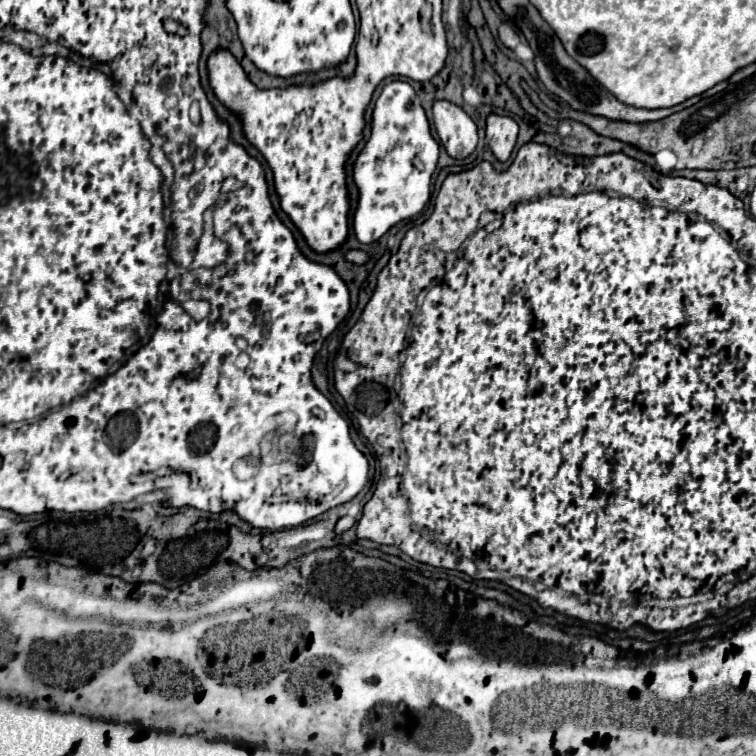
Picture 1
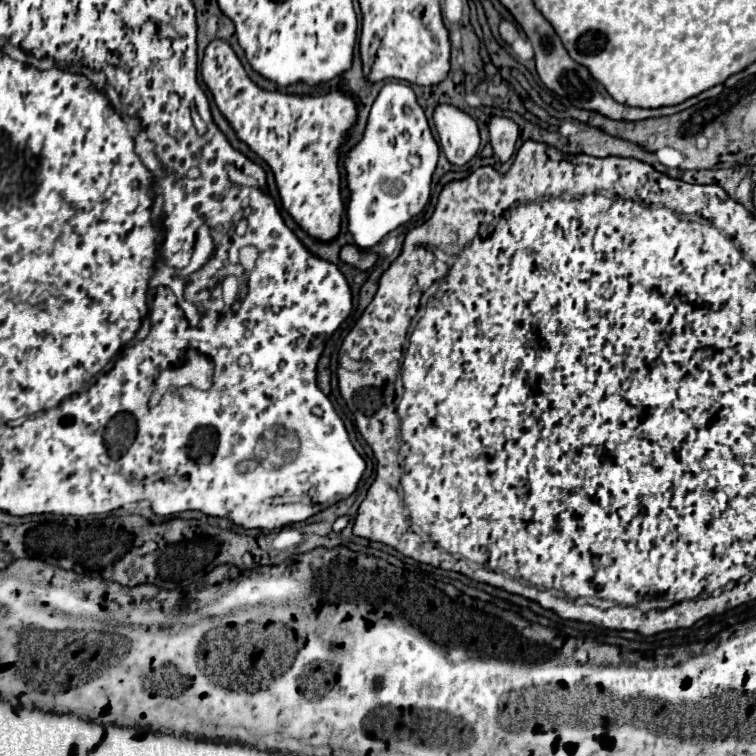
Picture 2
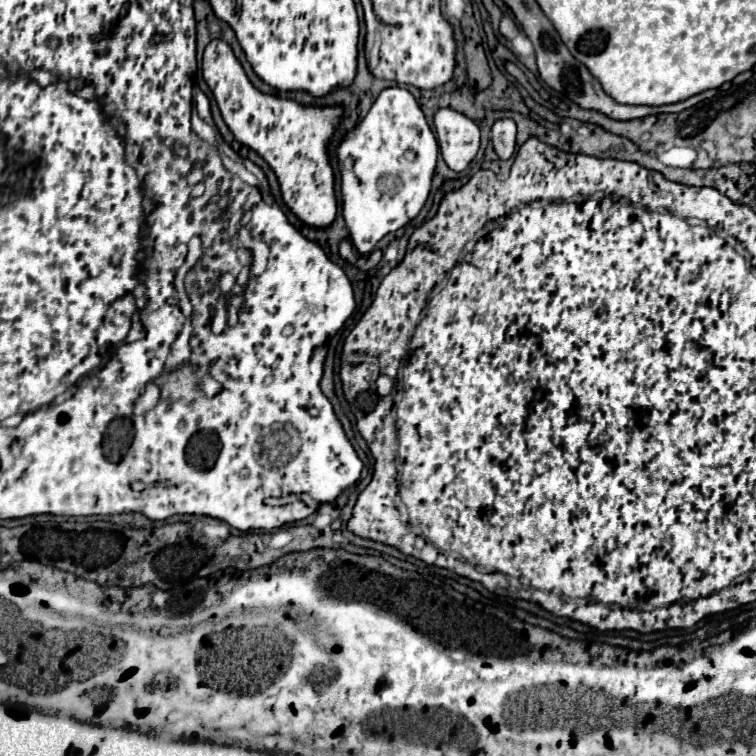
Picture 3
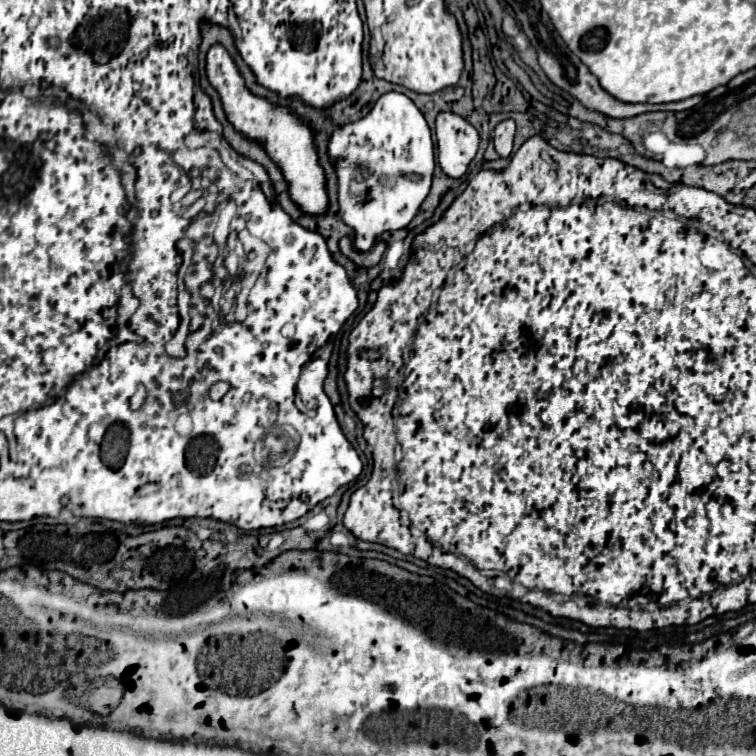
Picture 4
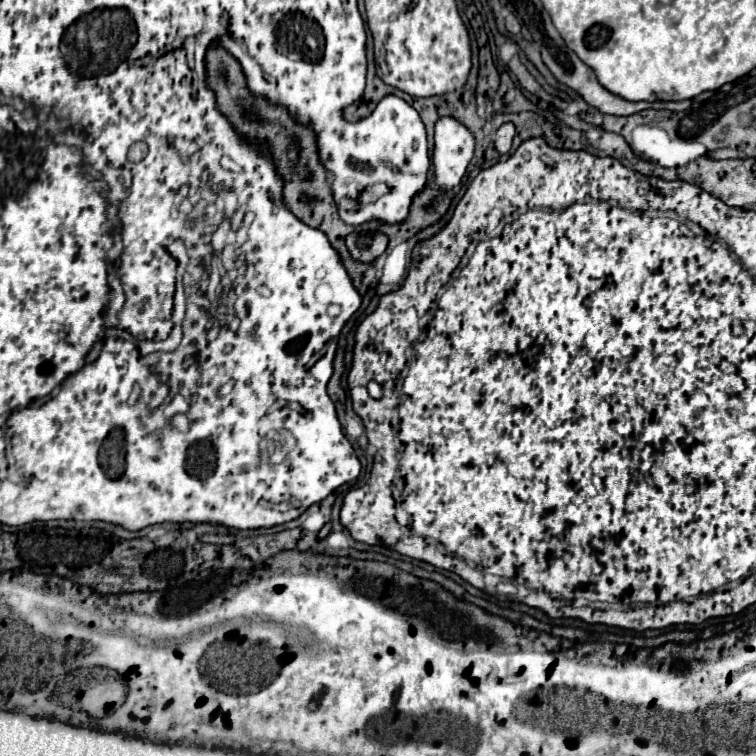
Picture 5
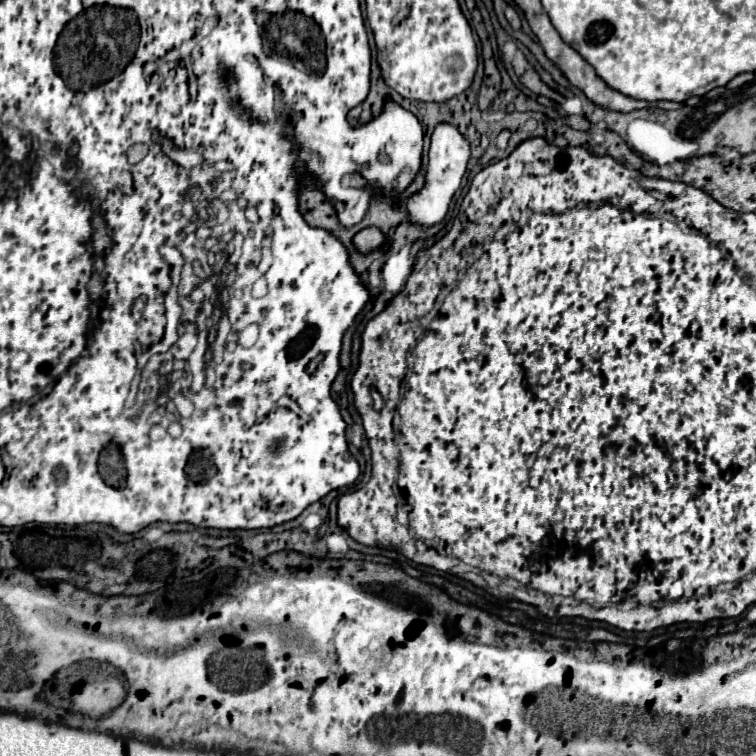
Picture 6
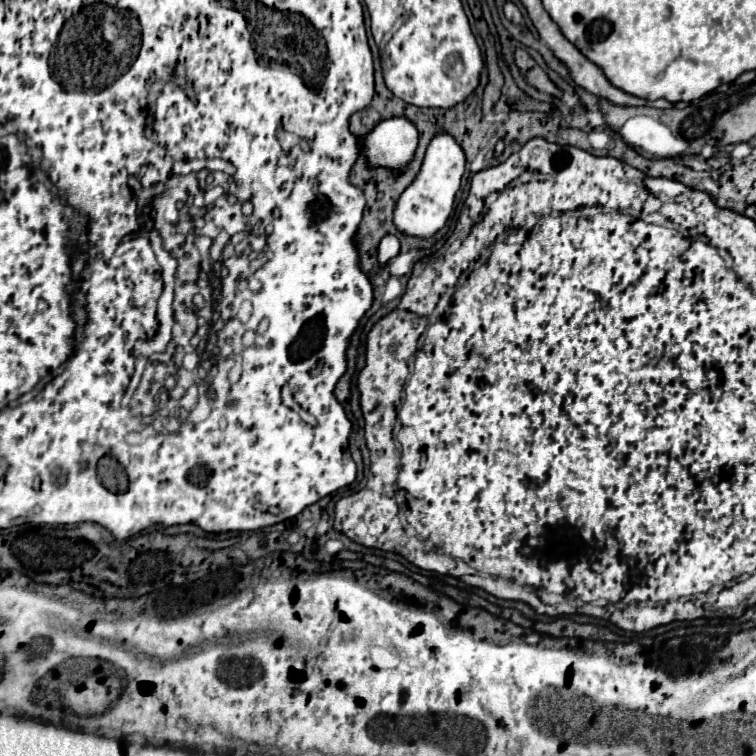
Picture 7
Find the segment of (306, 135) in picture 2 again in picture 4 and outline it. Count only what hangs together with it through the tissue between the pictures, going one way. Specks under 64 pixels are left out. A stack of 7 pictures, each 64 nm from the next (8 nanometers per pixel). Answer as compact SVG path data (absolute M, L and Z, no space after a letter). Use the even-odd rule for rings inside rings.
M220 44L210 48L206 72L208 72L210 84L218 90L218 94L222 98L228 120L244 136L264 144L264 148L268 150L272 160L284 172L284 176L290 184L290 196L300 206L300 210L306 212L306 214L312 214L312 216L314 214L324 214L326 208L328 208L326 178L324 178L324 172L318 164L318 156L316 156L316 150L314 150L314 144L312 144L312 130L306 124L302 124L298 120L298 116L294 116L288 108L272 106L268 100L258 98L252 92L248 92L236 64L232 62L228 52Z

